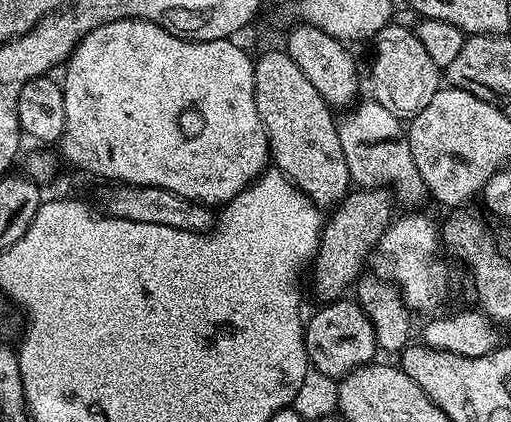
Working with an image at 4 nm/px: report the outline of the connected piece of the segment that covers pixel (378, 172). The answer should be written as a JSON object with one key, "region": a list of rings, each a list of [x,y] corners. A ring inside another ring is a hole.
{"region":[[[362,101],[347,111],[352,113],[340,116],[337,121],[341,151],[345,151],[345,163],[349,167],[352,182],[365,189],[386,187],[402,204],[404,201],[405,204],[411,205],[407,207],[418,206],[415,204],[425,197],[425,190],[421,175],[417,171],[417,163],[413,163],[404,122],[376,101]]]}

